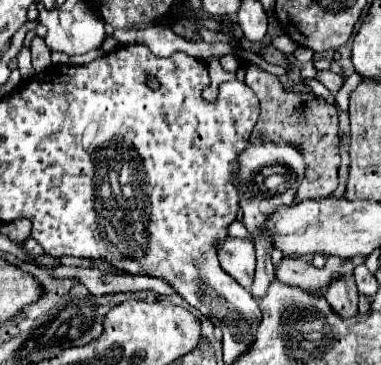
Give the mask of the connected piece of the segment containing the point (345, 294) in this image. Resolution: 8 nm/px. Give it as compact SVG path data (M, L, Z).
M340 275L334 279L328 285L324 297L328 299L330 307L342 317L352 317L358 313L358 289L354 275Z

